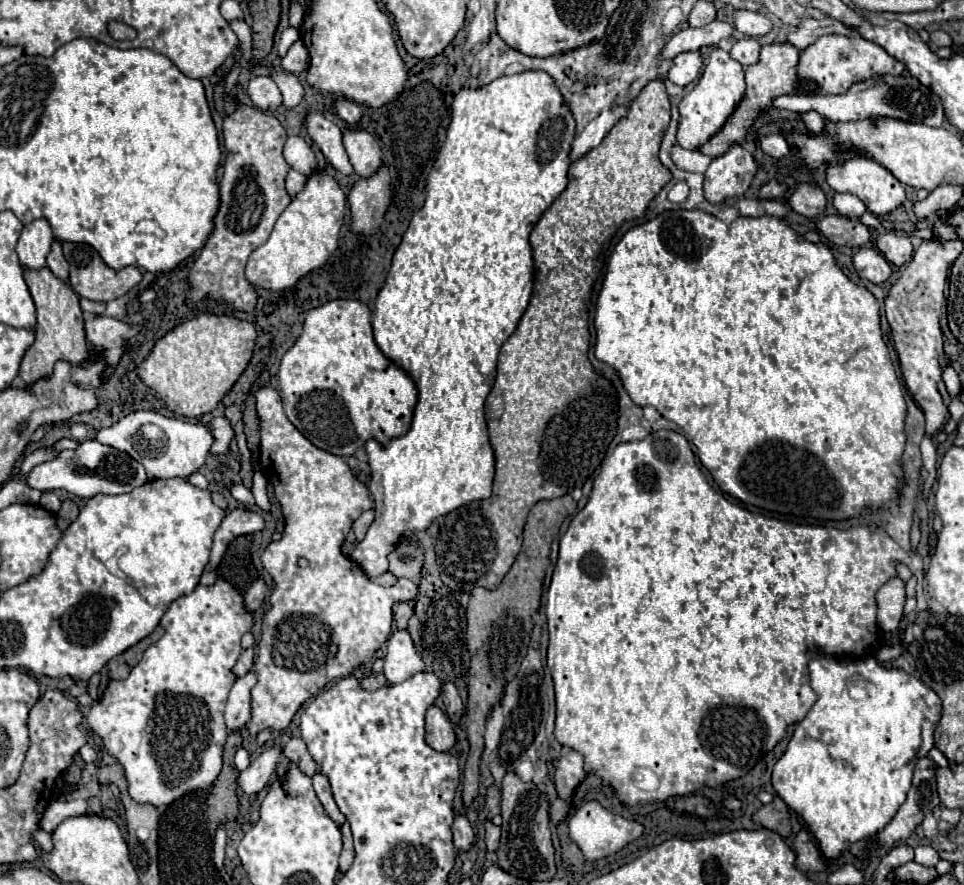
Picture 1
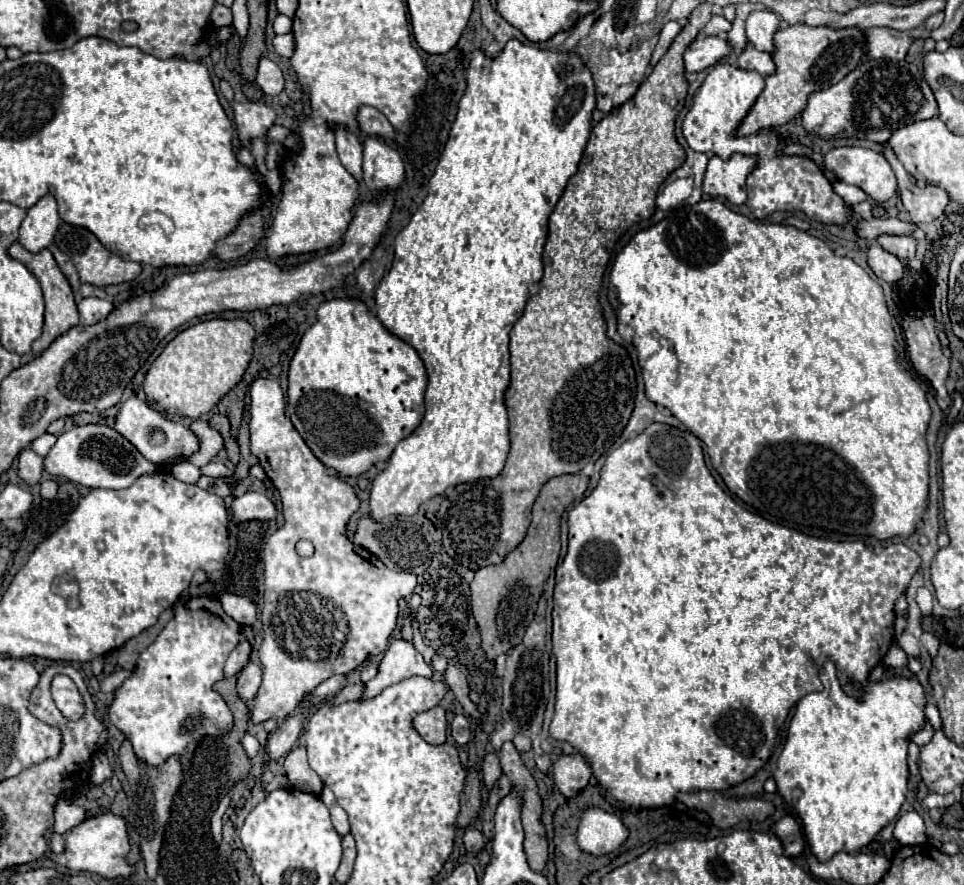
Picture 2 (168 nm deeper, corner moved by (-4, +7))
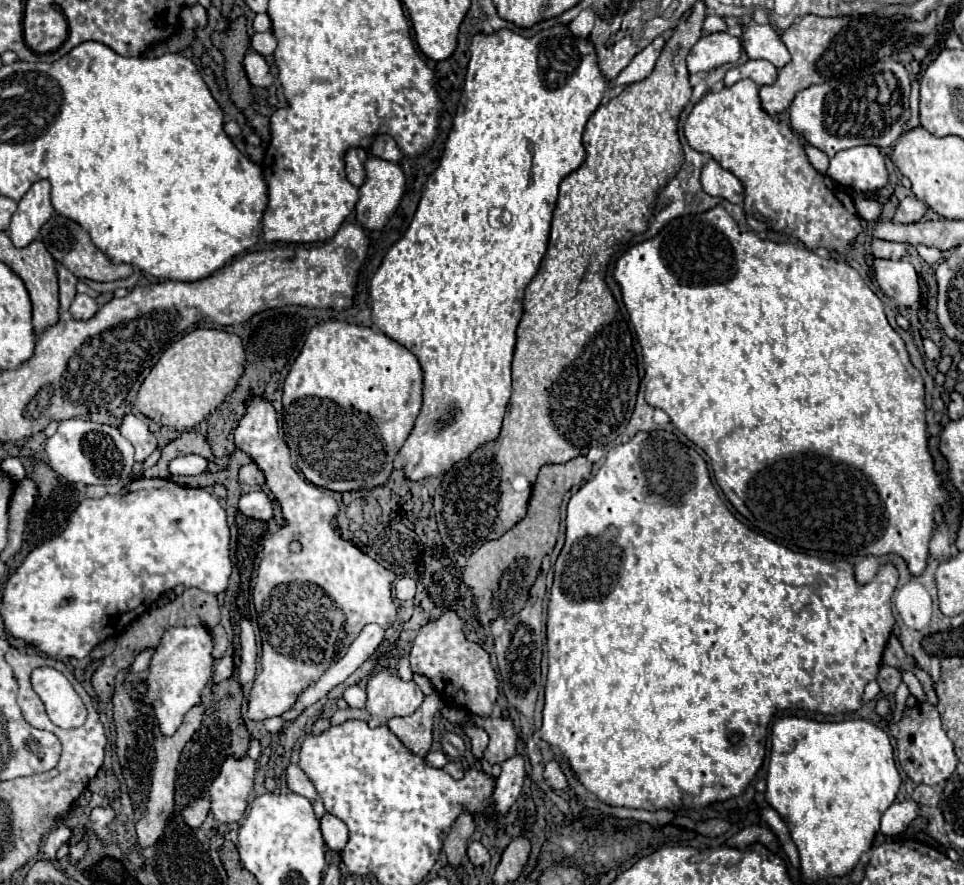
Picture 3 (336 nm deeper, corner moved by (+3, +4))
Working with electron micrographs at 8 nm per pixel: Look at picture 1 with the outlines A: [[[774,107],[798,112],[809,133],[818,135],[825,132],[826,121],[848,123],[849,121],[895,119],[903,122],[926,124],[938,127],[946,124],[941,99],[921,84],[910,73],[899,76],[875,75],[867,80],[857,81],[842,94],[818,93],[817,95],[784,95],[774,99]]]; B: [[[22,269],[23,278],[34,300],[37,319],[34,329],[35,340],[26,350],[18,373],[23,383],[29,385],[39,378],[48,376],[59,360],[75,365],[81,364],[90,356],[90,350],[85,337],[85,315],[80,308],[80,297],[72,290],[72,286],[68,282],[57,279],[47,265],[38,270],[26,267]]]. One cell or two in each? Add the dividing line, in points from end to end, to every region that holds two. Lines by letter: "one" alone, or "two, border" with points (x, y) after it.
A: two, border (799, 114), (804, 111), (814, 110), (826, 120)
B: one

